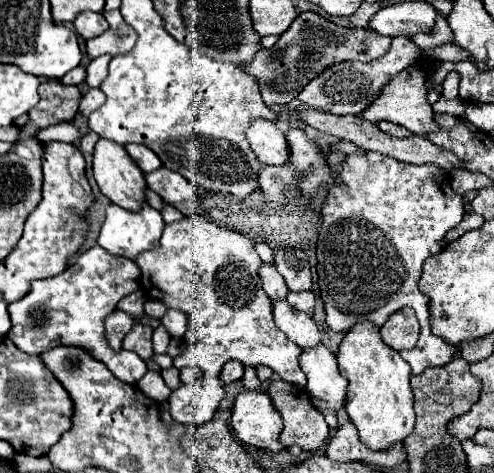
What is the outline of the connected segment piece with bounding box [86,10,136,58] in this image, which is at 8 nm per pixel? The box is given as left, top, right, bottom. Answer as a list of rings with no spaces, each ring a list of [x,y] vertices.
[[[120,10],[104,12],[104,18],[108,20],[110,28],[102,32],[102,36],[86,40],[86,54],[90,58],[98,58],[102,54],[118,56],[130,52],[136,44],[136,32],[124,22]]]

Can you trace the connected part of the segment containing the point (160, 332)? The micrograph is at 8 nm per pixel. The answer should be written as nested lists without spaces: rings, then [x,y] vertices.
[[[158,326],[158,328],[154,330],[152,342],[154,342],[154,352],[156,352],[156,354],[166,354],[168,344],[170,344],[170,336],[168,336],[168,332],[166,332],[164,326]]]

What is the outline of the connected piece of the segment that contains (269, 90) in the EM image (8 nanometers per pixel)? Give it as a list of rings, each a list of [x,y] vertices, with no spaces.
[[[300,12],[272,48],[262,48],[250,62],[242,64],[242,68],[256,78],[264,104],[274,106],[294,100],[306,82],[316,78],[324,68],[344,60],[372,62],[384,56],[388,48],[390,38],[380,36],[370,28],[342,28],[314,12]]]

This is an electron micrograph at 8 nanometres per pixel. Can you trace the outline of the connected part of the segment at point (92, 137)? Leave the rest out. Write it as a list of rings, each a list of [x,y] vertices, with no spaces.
[[[88,130],[84,136],[82,136],[82,144],[80,144],[80,150],[82,152],[94,152],[94,146],[96,146],[96,142],[100,140],[100,136],[94,132],[94,130]]]

